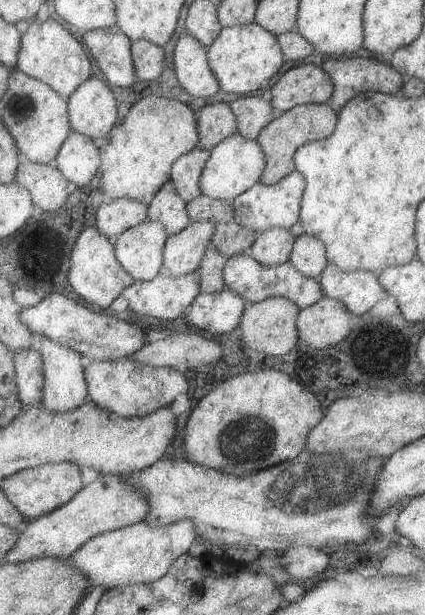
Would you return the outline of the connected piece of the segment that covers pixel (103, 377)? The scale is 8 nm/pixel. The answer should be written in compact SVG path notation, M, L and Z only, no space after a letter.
M130 359L95 360L85 368L90 400L98 406L126 418L150 416L170 406L178 396L186 394L190 384L183 371L172 367L146 366Z

